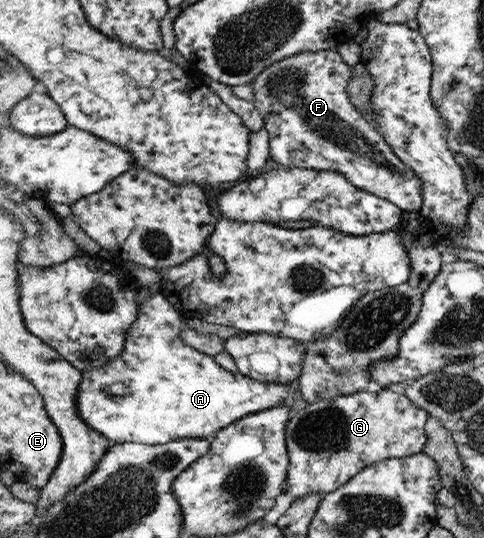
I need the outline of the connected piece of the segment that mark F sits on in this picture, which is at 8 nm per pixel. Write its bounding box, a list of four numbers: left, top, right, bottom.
[250,49,425,212]

